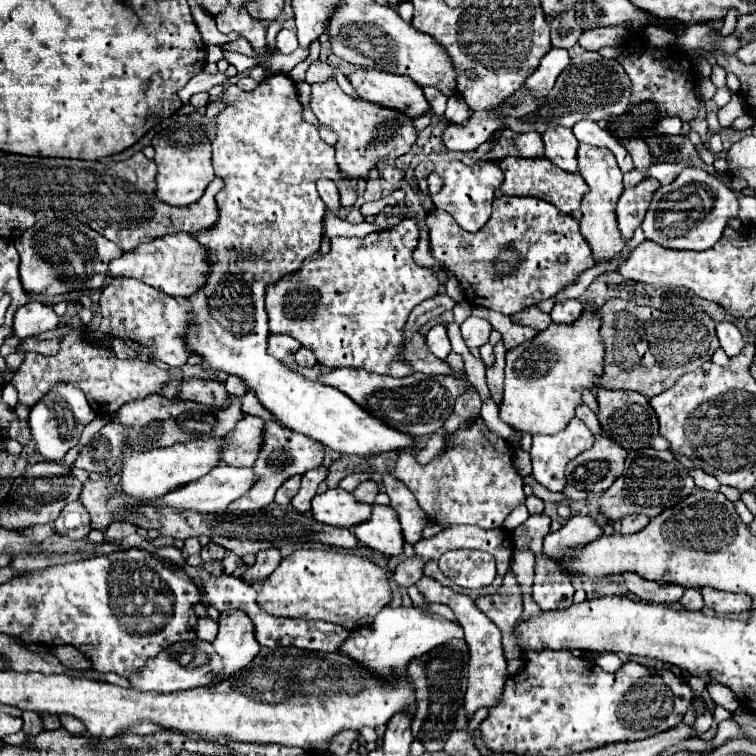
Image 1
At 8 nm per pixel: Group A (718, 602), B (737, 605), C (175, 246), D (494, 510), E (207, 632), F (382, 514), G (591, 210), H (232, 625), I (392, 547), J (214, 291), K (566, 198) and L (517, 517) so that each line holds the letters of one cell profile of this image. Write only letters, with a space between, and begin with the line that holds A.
A B
C
D
E
F I
G
H
J
K
L

